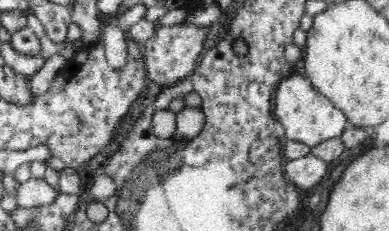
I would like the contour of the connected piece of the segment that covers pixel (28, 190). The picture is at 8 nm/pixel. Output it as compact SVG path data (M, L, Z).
M30 178L26 183L16 185L17 207L34 208L56 201L60 195L59 186L52 186L45 179Z

